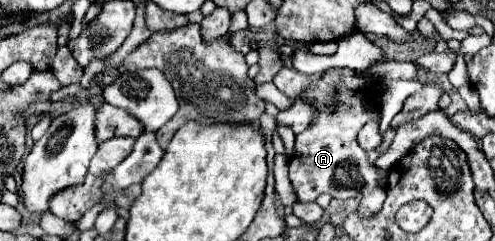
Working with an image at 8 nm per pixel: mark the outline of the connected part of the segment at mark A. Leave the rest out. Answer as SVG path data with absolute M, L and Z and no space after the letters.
M327 71L321 81L309 85L303 95L321 109L321 115L309 129L305 129L305 133L297 135L295 155L289 159L289 179L297 201L311 203L321 194L331 195L335 199L351 199L363 195L363 173L371 167L371 163L369 155L357 147L357 133L367 121L377 117L377 109L367 111L355 91L347 89L335 71Z

